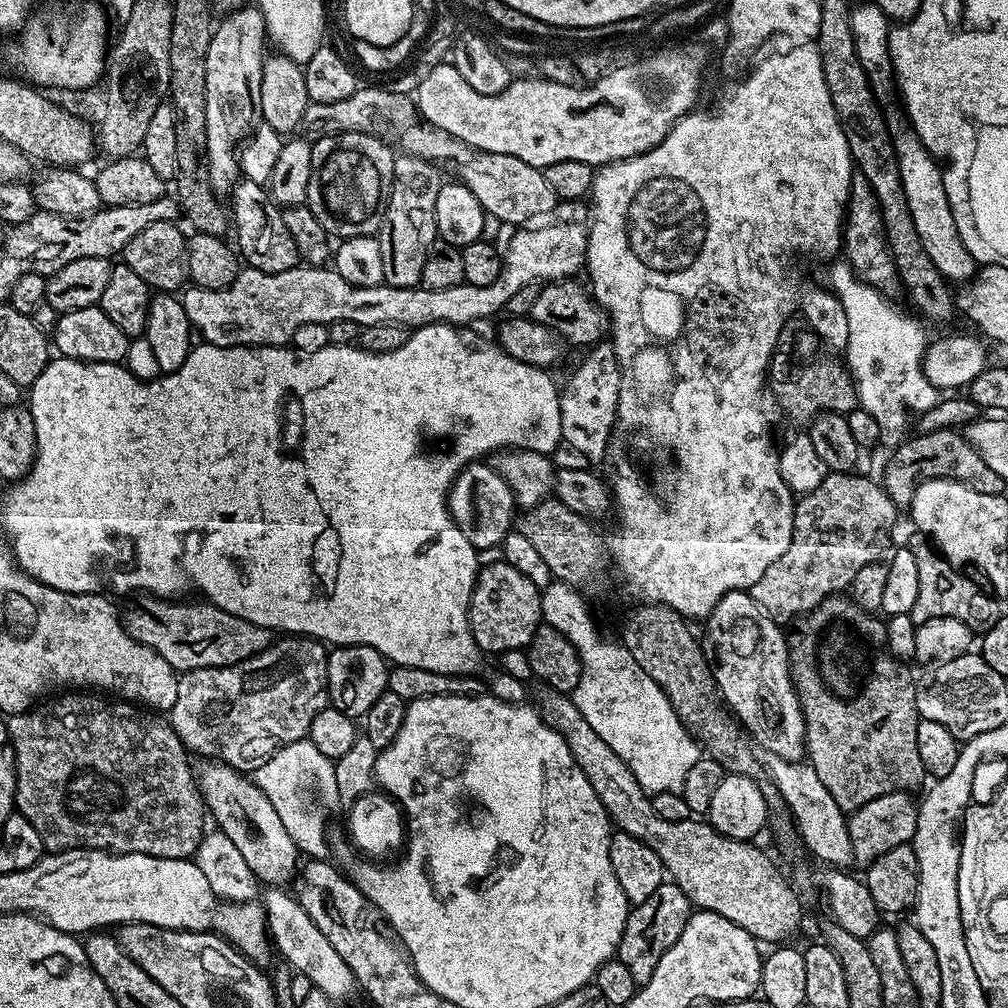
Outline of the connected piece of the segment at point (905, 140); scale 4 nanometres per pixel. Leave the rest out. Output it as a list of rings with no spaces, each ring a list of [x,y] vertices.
[[[893,123],[892,145],[896,151],[898,174],[902,178],[902,194],[906,194],[906,206],[910,206],[910,218],[914,218],[914,230],[918,230],[918,238],[922,238],[922,250],[938,266],[938,270],[949,282],[967,282],[976,275],[978,262],[966,250],[962,238],[958,234],[958,226],[954,222],[954,214],[950,210],[950,202],[944,190],[944,174],[941,165],[929,155],[928,151],[915,132],[907,123]]]

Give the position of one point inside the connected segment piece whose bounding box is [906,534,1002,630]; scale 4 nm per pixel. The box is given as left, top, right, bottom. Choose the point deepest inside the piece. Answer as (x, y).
(943, 592)

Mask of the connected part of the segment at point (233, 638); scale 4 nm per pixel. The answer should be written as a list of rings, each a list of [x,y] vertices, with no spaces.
[[[136,594],[125,608],[122,608],[122,619],[124,628],[138,642],[150,646],[170,666],[176,669],[177,673],[183,674],[190,670],[199,668],[225,668],[234,666],[246,658],[254,658],[259,652],[265,652],[274,643],[273,629],[266,626],[258,626],[254,622],[246,622],[246,618],[238,618],[226,610],[222,610],[216,604],[209,604],[203,598],[196,600],[180,600],[181,598],[165,598],[151,594]]]

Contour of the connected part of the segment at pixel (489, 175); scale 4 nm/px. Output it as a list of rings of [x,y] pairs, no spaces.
[[[476,152],[475,154],[469,155],[467,159],[463,161],[462,167],[464,167],[464,169],[461,170],[459,179],[465,184],[465,186],[467,186],[467,188],[470,189],[470,191],[472,191],[472,193],[474,193],[474,198],[478,198],[478,202],[482,202],[485,213],[487,213],[491,219],[493,216],[494,219],[501,220],[501,222],[504,224],[516,224],[512,226],[524,226],[529,222],[540,218],[535,218],[535,216],[540,216],[543,214],[543,212],[550,211],[552,207],[553,211],[553,209],[557,207],[558,201],[556,199],[556,195],[553,194],[553,192],[550,190],[550,186],[546,186],[546,178],[544,177],[543,171],[541,171],[539,168],[535,168],[534,166],[530,166],[526,162],[522,162],[522,158],[510,158],[510,154],[490,154],[489,152]]]

